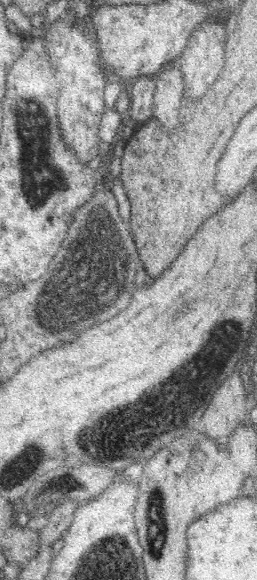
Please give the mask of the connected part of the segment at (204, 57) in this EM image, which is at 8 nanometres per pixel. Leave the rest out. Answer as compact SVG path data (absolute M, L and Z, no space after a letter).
M203 23L199 25L183 55L179 57L179 69L185 79L185 93L193 99L201 99L209 85L219 77L225 63L225 25L223 23Z

